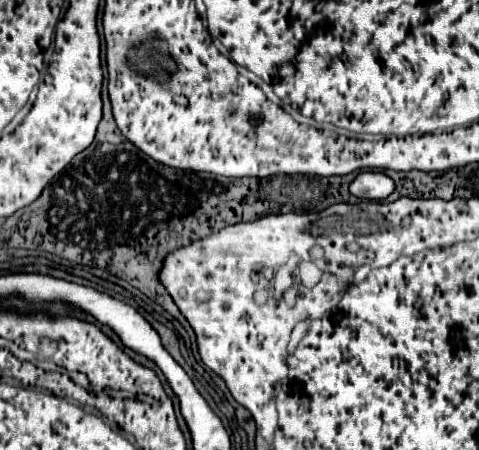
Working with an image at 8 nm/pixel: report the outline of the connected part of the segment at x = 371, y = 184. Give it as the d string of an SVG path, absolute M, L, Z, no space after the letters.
M361 172L349 188L351 194L361 200L383 200L395 190L395 184L383 172Z

